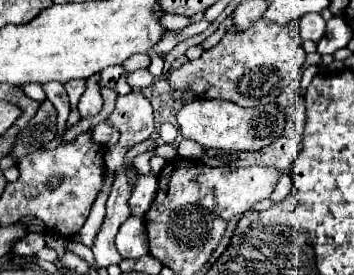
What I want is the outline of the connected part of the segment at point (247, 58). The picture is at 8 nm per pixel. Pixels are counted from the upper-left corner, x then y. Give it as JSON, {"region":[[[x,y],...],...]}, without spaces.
{"region":[[[258,20],[240,34],[226,32],[212,50],[204,52],[198,60],[186,62],[176,68],[168,82],[172,90],[188,88],[198,98],[230,100],[238,106],[264,106],[274,102],[286,86],[302,76],[304,48],[292,26],[280,26],[270,20]]]}

